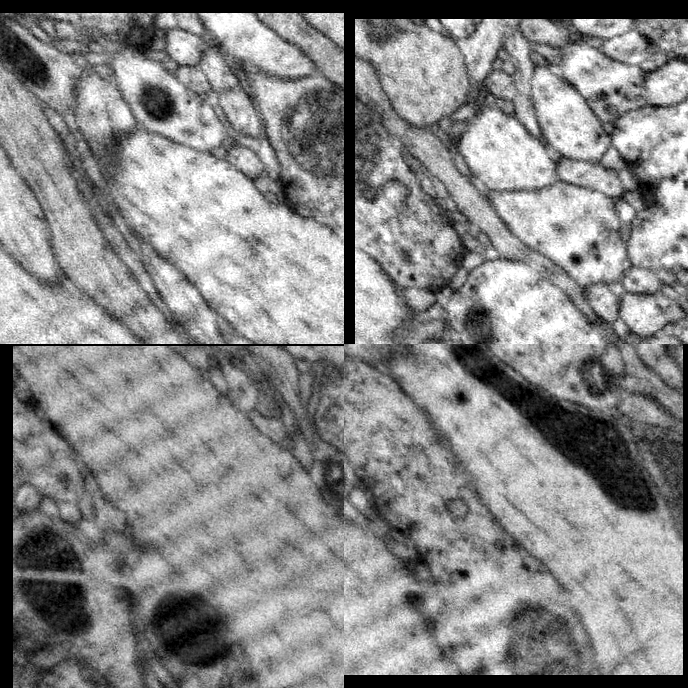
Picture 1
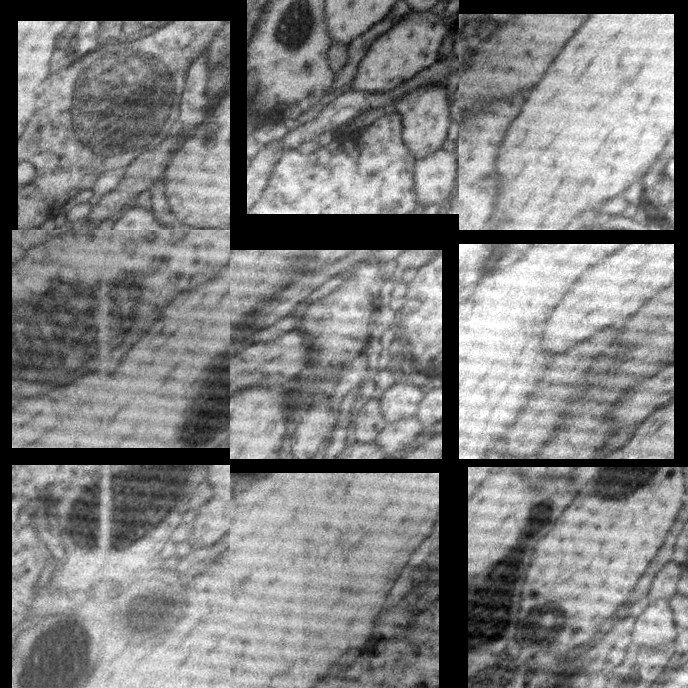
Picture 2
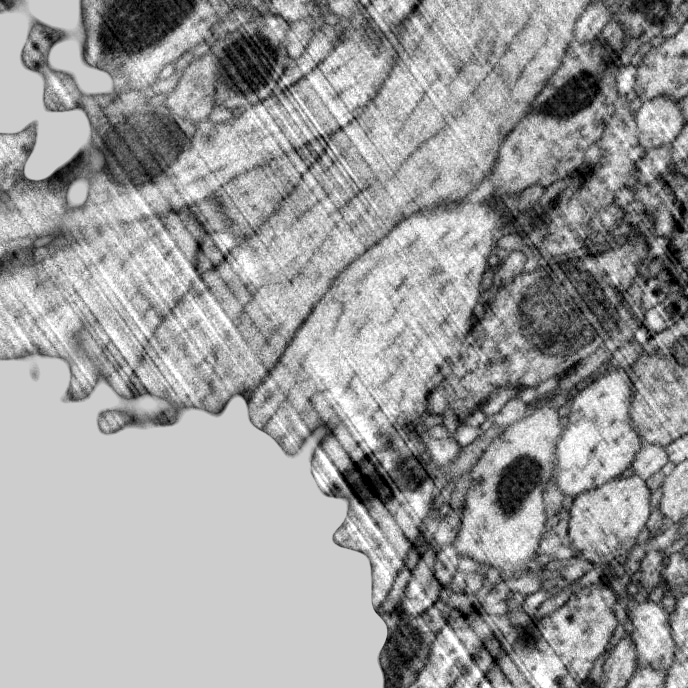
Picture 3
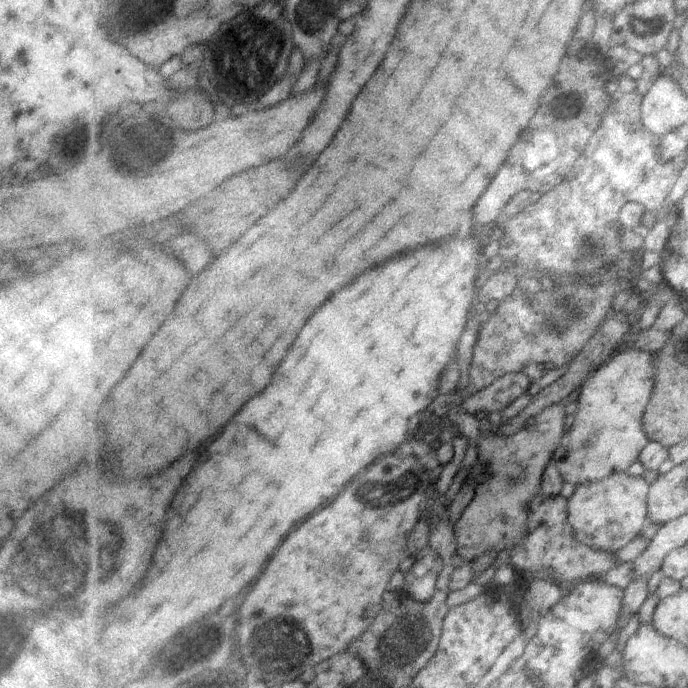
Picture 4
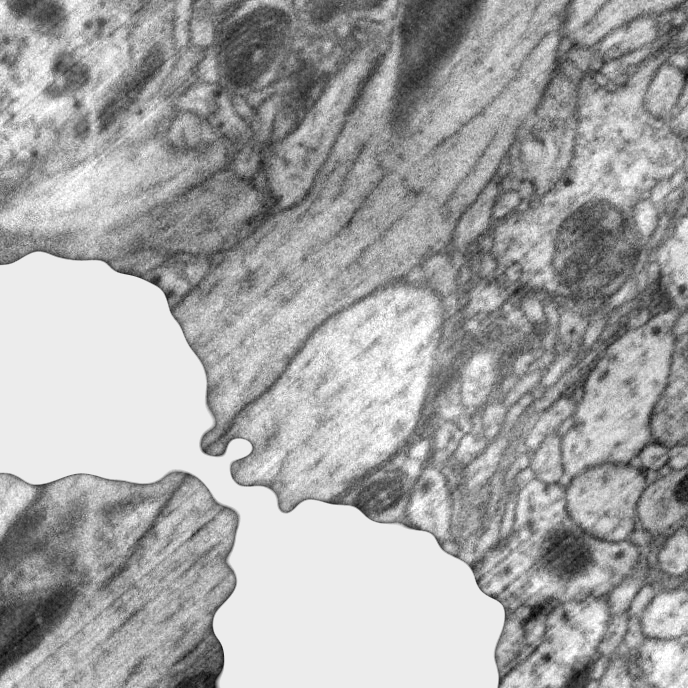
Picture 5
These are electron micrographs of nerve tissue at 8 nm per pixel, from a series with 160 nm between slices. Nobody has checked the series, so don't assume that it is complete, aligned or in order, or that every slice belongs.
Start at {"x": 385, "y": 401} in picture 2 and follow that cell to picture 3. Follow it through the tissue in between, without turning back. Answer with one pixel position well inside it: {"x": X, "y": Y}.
{"x": 660, "y": 122}

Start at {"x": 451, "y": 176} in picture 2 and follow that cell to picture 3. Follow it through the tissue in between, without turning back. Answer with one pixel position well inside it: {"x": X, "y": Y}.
{"x": 647, "y": 687}

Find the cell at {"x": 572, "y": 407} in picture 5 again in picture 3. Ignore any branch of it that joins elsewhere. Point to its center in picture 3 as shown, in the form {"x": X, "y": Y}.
{"x": 505, "y": 515}

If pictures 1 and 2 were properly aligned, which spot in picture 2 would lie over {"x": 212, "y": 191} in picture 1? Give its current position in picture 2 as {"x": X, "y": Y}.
{"x": 253, "y": 451}

